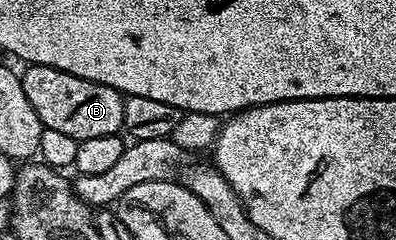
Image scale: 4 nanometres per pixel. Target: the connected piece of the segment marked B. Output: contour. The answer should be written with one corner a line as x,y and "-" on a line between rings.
30,64
20,73
23,94
31,102
35,114
39,114
42,129
59,130
77,140
103,138
107,134
118,135
124,129
123,102
125,96
103,82
91,82
87,78
75,78
55,66

